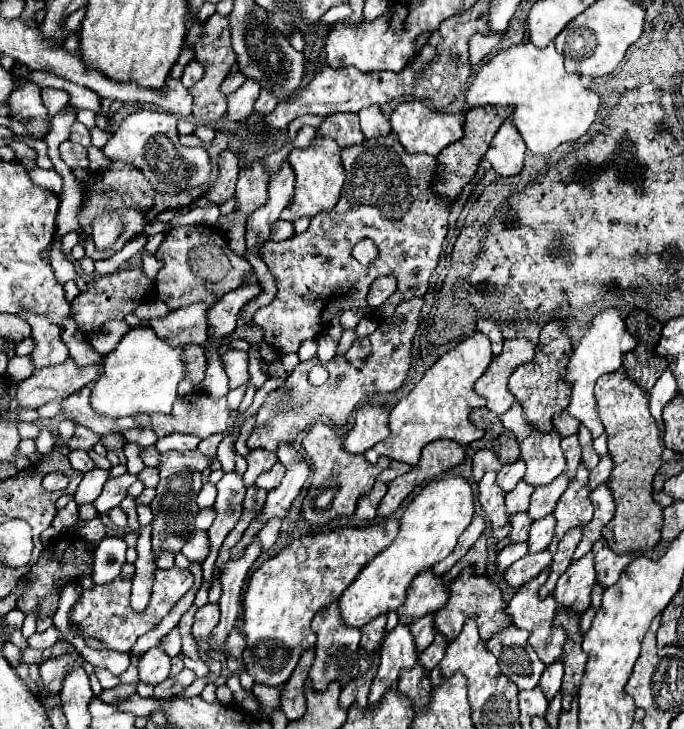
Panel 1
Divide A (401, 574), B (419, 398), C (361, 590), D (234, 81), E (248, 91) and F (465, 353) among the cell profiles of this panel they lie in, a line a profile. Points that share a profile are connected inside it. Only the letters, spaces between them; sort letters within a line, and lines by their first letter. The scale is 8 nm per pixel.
A C
B F
D
E

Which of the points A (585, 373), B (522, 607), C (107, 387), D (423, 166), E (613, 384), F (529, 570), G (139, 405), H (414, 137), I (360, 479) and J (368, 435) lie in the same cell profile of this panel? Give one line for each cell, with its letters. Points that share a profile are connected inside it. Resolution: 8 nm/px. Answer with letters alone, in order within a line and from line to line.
A
B
C G
D
E
F
H
I
J

